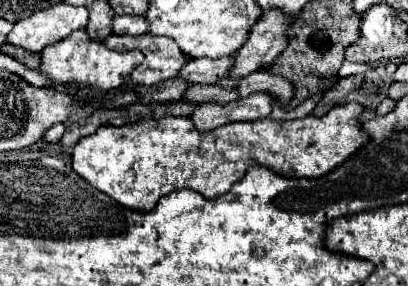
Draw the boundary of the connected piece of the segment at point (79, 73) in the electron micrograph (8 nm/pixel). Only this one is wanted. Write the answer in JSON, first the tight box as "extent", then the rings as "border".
{"extent":[40,30,144,94],"border":[[[76,30],[70,36],[66,36],[64,40],[44,48],[42,52],[42,66],[40,72],[46,72],[48,76],[54,76],[54,80],[58,80],[58,88],[56,90],[64,90],[62,84],[76,80],[76,82],[88,82],[92,84],[94,92],[106,94],[112,88],[120,88],[122,82],[126,82],[126,78],[132,74],[132,70],[144,60],[140,50],[128,50],[124,54],[106,48],[102,42],[90,40],[86,30]]]}

